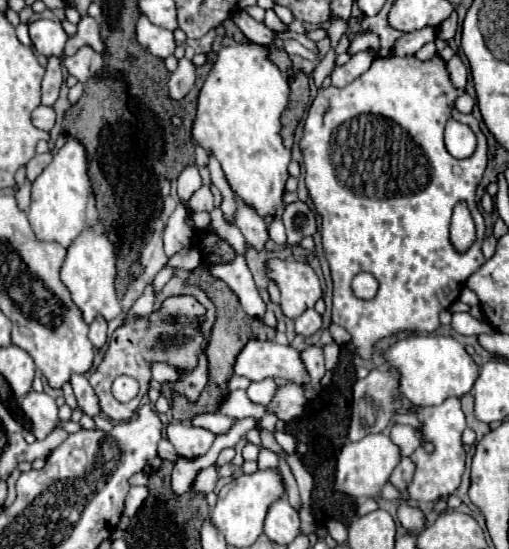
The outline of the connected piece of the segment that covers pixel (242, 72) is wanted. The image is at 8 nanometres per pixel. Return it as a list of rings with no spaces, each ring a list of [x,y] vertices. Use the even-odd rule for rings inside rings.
[[[255,43],[221,47],[217,61],[199,91],[191,139],[209,155],[219,159],[231,189],[245,205],[253,207],[259,217],[273,217],[283,203],[291,151],[281,143],[279,119],[287,105],[287,79],[281,75],[277,65],[267,59],[267,49]]]

